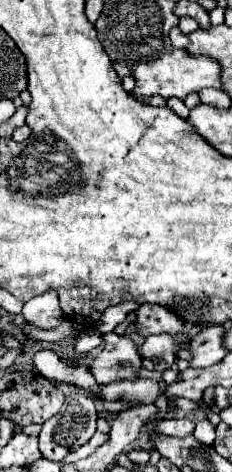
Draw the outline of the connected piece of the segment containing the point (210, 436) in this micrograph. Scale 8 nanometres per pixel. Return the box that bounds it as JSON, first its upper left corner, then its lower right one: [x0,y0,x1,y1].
[193,420,215,446]

